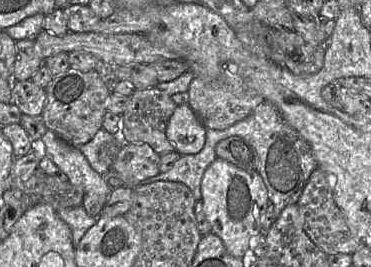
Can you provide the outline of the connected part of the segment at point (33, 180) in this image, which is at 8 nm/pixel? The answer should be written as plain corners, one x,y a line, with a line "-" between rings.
40,169
22,183
21,206
27,211
37,204
50,204
56,211
83,206
85,193
72,183
44,173

